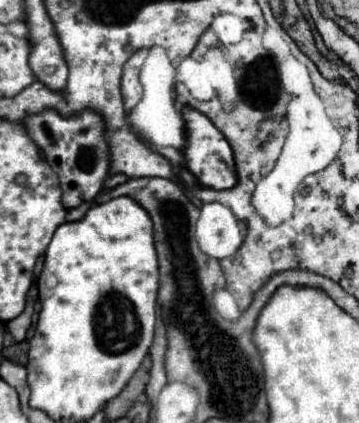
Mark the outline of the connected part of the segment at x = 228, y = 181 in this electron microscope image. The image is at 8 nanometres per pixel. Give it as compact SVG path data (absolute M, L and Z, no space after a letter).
M183 107L183 119L185 119L185 163L187 169L195 175L197 181L201 181L203 187L211 187L217 191L231 189L237 183L237 173L235 173L235 161L233 161L233 151L223 137L223 133L197 109L193 107Z

